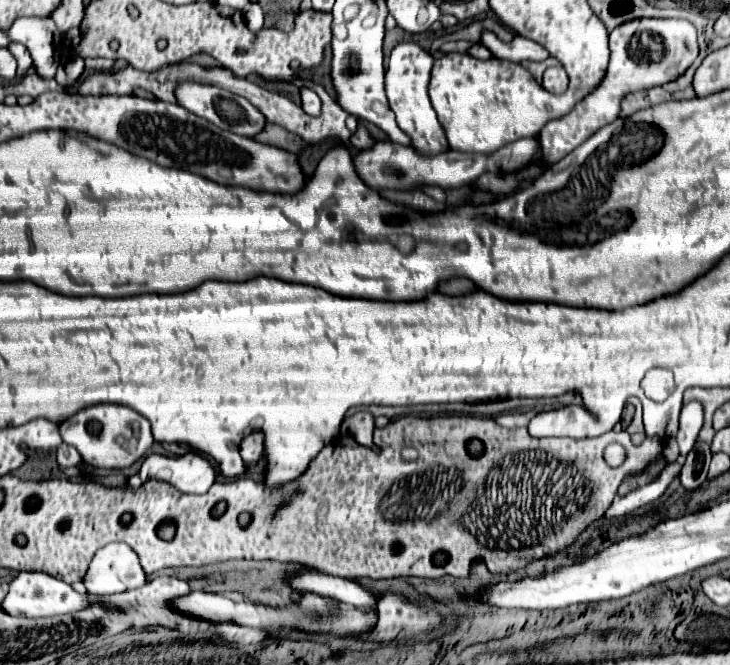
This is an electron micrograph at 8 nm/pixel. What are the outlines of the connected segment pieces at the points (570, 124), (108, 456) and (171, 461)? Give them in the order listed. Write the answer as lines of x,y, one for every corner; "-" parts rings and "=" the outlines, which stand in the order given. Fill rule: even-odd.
636,19
636,21
628,21
620,27
616,27
610,33
610,63
608,63
608,71
604,75
604,81
600,81
600,85
594,91
590,91
588,97
584,97
580,103
576,103
568,115
550,121
544,127
546,135
540,135
544,161
550,165
560,161
570,151
574,151
578,145
582,145
600,127
612,123
620,113
620,99
626,93
632,93
638,89
650,89
650,87
664,85
668,81
678,79
694,63
696,57
698,57
696,29
692,23
688,23
684,19
-
642,33
648,33
652,37
658,37
658,35
662,37
664,55
658,61
634,59
630,55
632,39
636,35
642,35
=
116,403
90,405
88,409
82,409
80,413
74,413
72,417
68,417
68,421
62,421
58,429
60,429
62,441
68,445
74,445
88,465
106,467
106,469
130,467
134,461
146,455
146,451
154,443
148,419
136,413
134,409
116,405
=
149,453
144,458
139,476
143,482
149,479
166,479
180,493
206,493
214,483
212,465
198,453
186,453
182,457
170,457
-
152,469
152,471
150,471
-
164,469
164,471
162,471

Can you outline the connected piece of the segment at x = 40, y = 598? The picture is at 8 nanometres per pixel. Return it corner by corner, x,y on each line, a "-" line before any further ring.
18,573
18,577
10,583
10,591
2,603
2,607
10,615
22,617
52,617
80,611
88,605
84,595
78,595
68,583
48,575
48,573

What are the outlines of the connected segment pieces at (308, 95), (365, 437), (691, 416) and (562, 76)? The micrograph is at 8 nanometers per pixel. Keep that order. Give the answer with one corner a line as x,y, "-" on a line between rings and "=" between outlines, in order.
302,89
302,109
308,113
308,115
320,115
320,107
322,107
322,101
320,97
312,91
312,89
=
366,411
354,413
352,417
344,419
344,427
354,435
360,445
372,445
372,431
374,431
374,417
=
690,401
688,405
682,407
682,413
680,413
680,431
676,435
676,441
678,441
678,447
680,447
680,453
686,455
696,437
698,437
698,431
702,427
702,405
698,401
=
550,67
544,71
544,79
542,79
542,87
554,95
560,95
568,89
568,75
564,71
564,67

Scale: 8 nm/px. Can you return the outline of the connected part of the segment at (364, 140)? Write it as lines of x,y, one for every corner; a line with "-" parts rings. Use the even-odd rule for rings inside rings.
358,125
357,131
352,135
350,145
352,145
352,147
370,147
370,145
372,145
372,139
370,139
366,133
368,133
368,131
366,131
362,125

